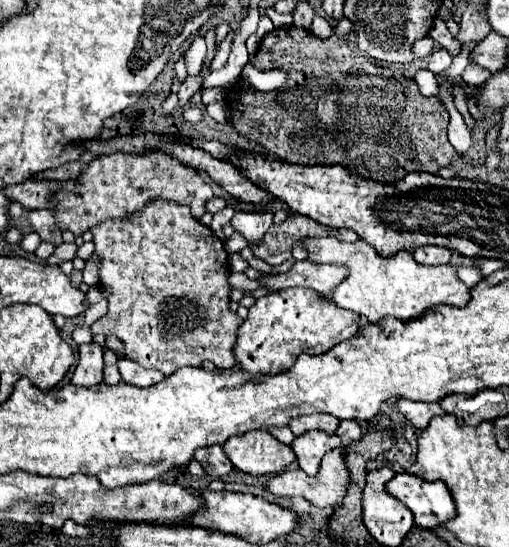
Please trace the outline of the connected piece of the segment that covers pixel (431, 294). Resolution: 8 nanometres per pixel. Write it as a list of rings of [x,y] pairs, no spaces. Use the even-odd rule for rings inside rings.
[[[334,236],[308,238],[306,250],[312,262],[346,264],[350,268],[348,278],[340,286],[336,286],[332,300],[338,308],[346,308],[360,316],[366,316],[368,322],[372,324],[382,320],[384,316],[394,316],[398,320],[412,320],[422,316],[434,304],[464,306],[470,300],[470,288],[458,280],[456,266],[452,264],[420,266],[406,250],[400,250],[400,254],[394,254],[392,258],[382,258],[364,240],[348,244]]]

